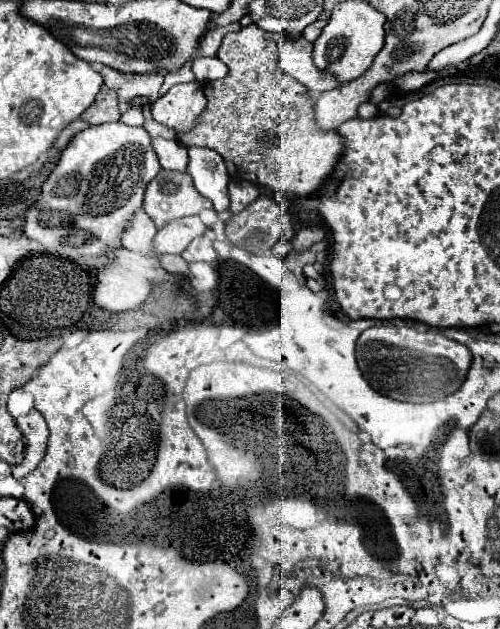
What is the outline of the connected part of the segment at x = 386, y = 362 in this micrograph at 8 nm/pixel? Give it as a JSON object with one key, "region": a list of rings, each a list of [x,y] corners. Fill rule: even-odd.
{"region":[[[374,326],[360,334],[356,358],[370,386],[404,402],[434,402],[454,394],[472,364],[472,352],[440,332],[418,332],[410,326]]]}

